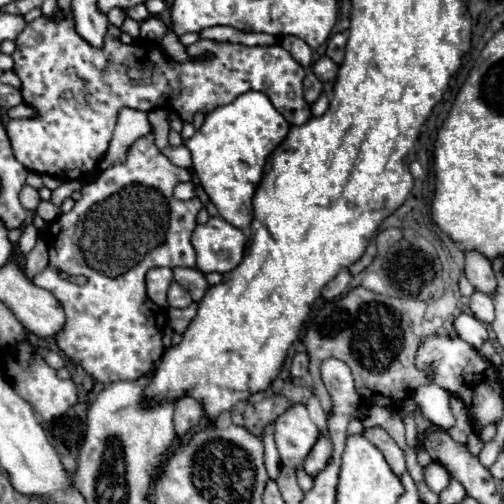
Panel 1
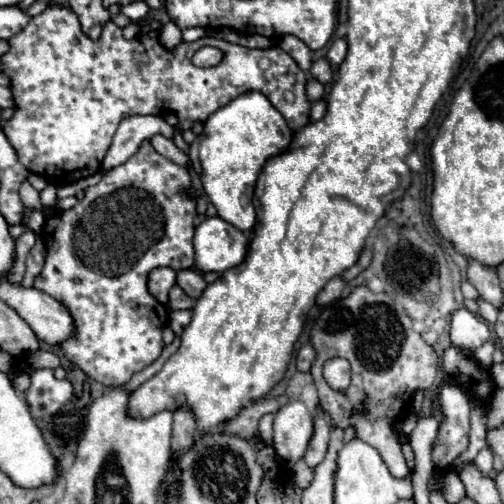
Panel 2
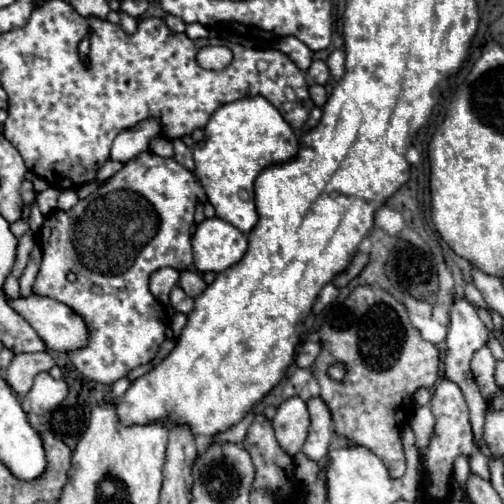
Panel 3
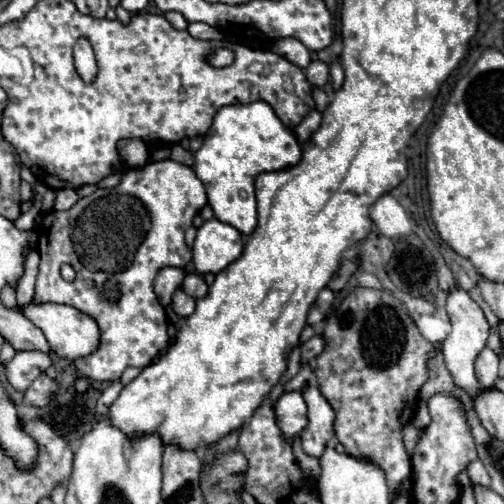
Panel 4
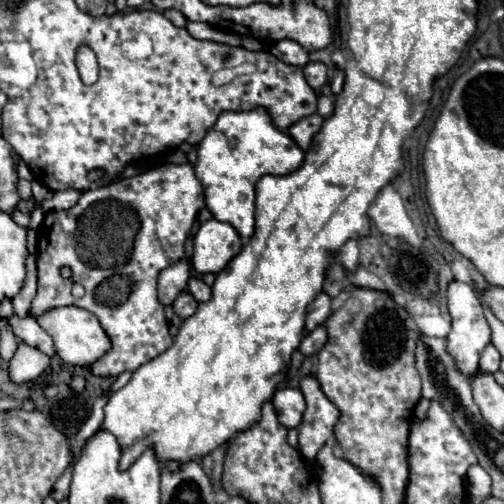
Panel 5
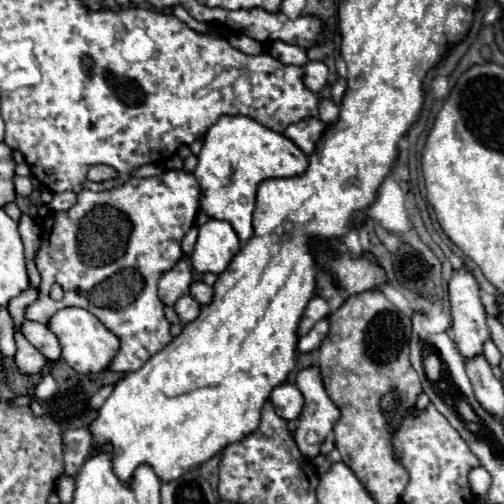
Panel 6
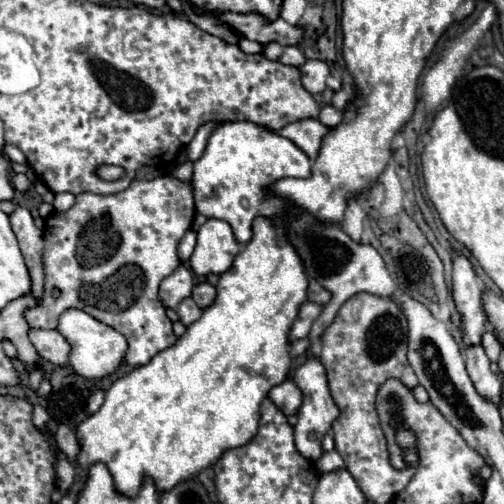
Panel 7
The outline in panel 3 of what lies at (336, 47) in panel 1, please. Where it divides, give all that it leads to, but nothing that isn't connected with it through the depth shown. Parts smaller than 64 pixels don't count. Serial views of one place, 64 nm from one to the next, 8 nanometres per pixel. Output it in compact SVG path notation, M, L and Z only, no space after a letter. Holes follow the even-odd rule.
M342 48L332 50L326 62L328 62L328 68L330 68L330 72L332 72L332 78L334 78L334 80L340 80L342 74L344 74L344 50L342 50Z

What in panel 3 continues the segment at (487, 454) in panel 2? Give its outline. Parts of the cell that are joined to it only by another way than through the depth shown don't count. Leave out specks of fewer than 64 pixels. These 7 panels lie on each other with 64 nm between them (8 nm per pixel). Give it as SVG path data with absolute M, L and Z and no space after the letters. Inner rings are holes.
M476 450L476 452L472 454L472 458L470 458L470 470L472 470L474 474L482 476L484 480L488 480L488 478L490 478L490 468L488 468L488 458L484 456L484 452Z

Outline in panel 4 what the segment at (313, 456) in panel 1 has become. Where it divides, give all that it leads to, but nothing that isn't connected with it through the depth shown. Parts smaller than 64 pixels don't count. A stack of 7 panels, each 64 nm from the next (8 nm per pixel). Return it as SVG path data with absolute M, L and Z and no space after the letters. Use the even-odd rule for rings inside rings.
M304 388L304 400L308 404L308 426L302 432L302 448L308 456L320 458L326 442L334 436L334 410L328 404L328 400L324 400L324 396L320 394L318 388Z

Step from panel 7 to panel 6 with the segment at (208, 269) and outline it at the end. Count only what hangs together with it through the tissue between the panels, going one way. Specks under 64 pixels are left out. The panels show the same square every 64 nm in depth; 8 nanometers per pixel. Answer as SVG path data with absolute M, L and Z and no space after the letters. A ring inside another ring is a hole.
M210 218L198 228L198 240L190 254L192 268L200 274L220 274L228 268L234 254L240 250L240 240L232 226L224 220Z

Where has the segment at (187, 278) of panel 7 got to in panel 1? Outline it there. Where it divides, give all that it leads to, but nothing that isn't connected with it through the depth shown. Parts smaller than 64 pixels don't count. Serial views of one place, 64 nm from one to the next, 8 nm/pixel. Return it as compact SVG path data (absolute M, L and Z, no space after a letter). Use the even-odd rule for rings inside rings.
M150 268L146 274L146 290L148 298L158 304L160 308L168 308L166 302L166 290L172 282L172 270L170 268Z

